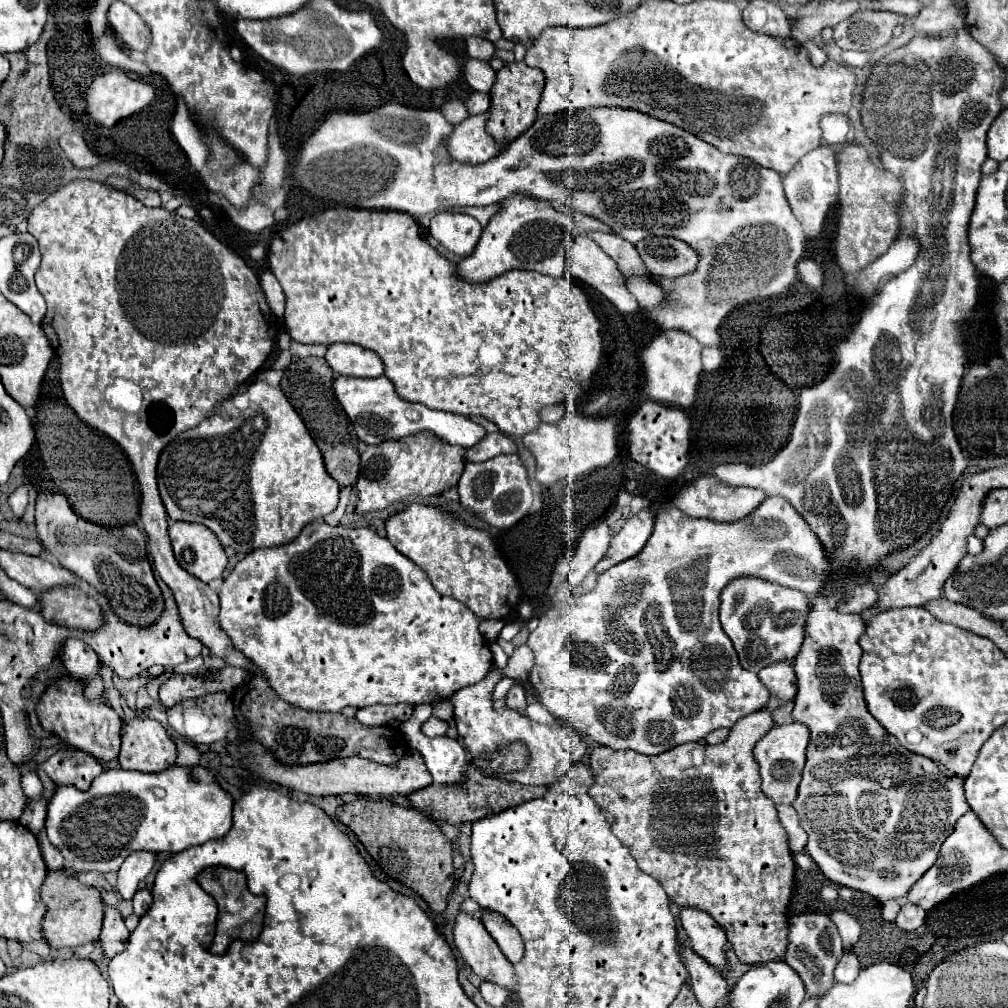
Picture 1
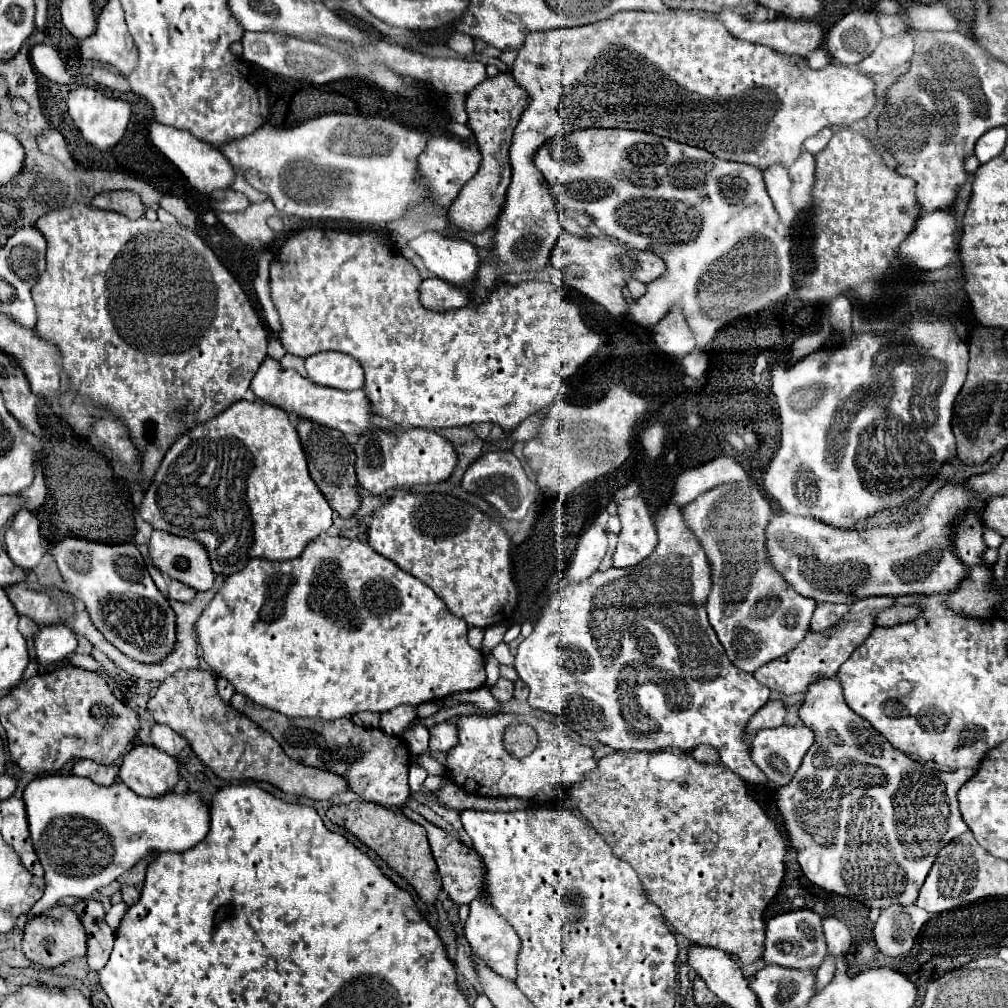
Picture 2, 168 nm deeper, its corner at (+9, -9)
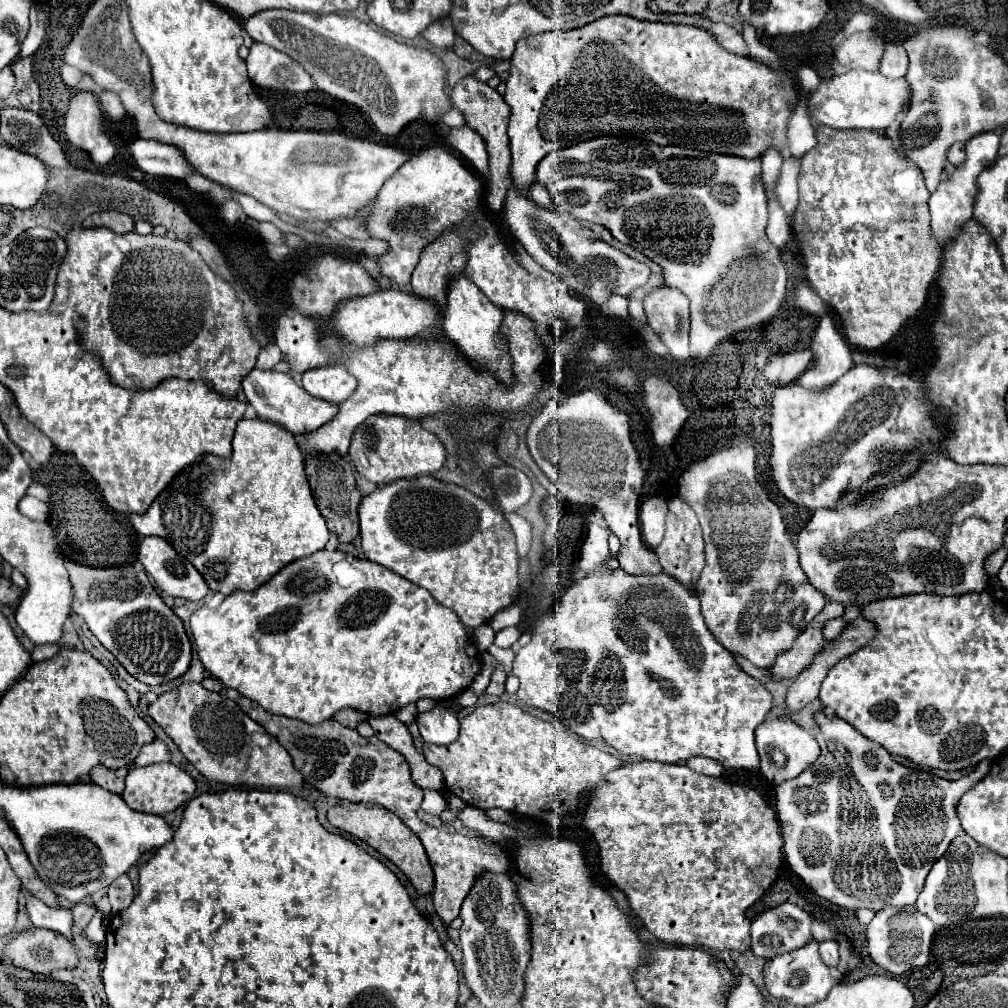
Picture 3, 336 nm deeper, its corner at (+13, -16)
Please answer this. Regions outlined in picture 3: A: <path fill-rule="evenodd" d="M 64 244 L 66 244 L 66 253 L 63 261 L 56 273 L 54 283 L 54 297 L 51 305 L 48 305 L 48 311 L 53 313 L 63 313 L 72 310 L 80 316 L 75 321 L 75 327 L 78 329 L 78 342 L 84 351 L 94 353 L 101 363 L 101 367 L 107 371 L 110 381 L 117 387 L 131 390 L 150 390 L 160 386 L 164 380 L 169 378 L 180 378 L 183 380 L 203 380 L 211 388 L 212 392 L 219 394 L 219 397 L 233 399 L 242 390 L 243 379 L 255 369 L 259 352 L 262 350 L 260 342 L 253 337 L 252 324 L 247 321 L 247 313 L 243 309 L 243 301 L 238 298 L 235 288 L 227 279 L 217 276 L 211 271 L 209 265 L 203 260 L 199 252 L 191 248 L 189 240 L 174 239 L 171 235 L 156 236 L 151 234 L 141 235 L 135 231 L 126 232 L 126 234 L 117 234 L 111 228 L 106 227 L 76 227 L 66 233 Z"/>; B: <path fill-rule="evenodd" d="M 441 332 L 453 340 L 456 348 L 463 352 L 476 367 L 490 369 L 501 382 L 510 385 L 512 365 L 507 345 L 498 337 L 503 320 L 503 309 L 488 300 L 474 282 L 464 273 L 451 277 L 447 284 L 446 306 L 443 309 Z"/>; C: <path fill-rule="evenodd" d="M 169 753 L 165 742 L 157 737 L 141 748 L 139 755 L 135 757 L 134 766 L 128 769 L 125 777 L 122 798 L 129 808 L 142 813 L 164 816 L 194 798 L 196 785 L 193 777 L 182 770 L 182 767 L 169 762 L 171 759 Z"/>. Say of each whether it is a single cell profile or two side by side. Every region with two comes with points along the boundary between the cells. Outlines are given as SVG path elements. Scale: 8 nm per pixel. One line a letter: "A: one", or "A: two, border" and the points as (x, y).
A: one
B: one
C: two, border (168, 762), (151, 763), (134, 765)

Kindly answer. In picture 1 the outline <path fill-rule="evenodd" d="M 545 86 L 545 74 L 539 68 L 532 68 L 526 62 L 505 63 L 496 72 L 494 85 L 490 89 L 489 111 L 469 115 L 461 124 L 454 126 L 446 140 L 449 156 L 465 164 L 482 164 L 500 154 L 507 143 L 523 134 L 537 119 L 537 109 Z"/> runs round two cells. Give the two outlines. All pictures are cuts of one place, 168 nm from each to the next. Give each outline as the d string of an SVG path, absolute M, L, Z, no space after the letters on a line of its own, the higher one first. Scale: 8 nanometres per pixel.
M514 61L505 63L504 67L496 72L494 85L490 89L491 104L487 131L495 140L511 143L520 134L523 134L529 125L537 119L537 109L542 91L545 86L545 74L539 68L532 68L526 62Z
M489 111L469 115L461 124L454 126L451 136L446 140L449 156L465 164L482 164L491 160L507 145L498 141L487 131Z

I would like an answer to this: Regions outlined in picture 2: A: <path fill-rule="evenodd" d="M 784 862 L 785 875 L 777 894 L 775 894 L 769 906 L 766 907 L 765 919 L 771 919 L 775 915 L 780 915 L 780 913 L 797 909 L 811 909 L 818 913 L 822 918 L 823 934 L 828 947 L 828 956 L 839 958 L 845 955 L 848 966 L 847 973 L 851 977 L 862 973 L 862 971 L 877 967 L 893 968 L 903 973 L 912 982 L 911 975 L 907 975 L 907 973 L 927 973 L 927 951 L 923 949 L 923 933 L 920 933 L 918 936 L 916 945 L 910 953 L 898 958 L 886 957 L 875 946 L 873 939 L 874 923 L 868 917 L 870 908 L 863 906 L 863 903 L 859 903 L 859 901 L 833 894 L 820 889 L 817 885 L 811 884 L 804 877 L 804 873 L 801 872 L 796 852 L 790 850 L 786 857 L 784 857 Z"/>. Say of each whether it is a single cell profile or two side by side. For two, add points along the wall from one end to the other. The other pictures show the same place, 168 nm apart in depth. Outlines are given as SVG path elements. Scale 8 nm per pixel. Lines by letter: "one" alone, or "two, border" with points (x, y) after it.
A: two, border (822, 918), (829, 915), (835, 916), (847, 926), (851, 935), (851, 944), (845, 954)

